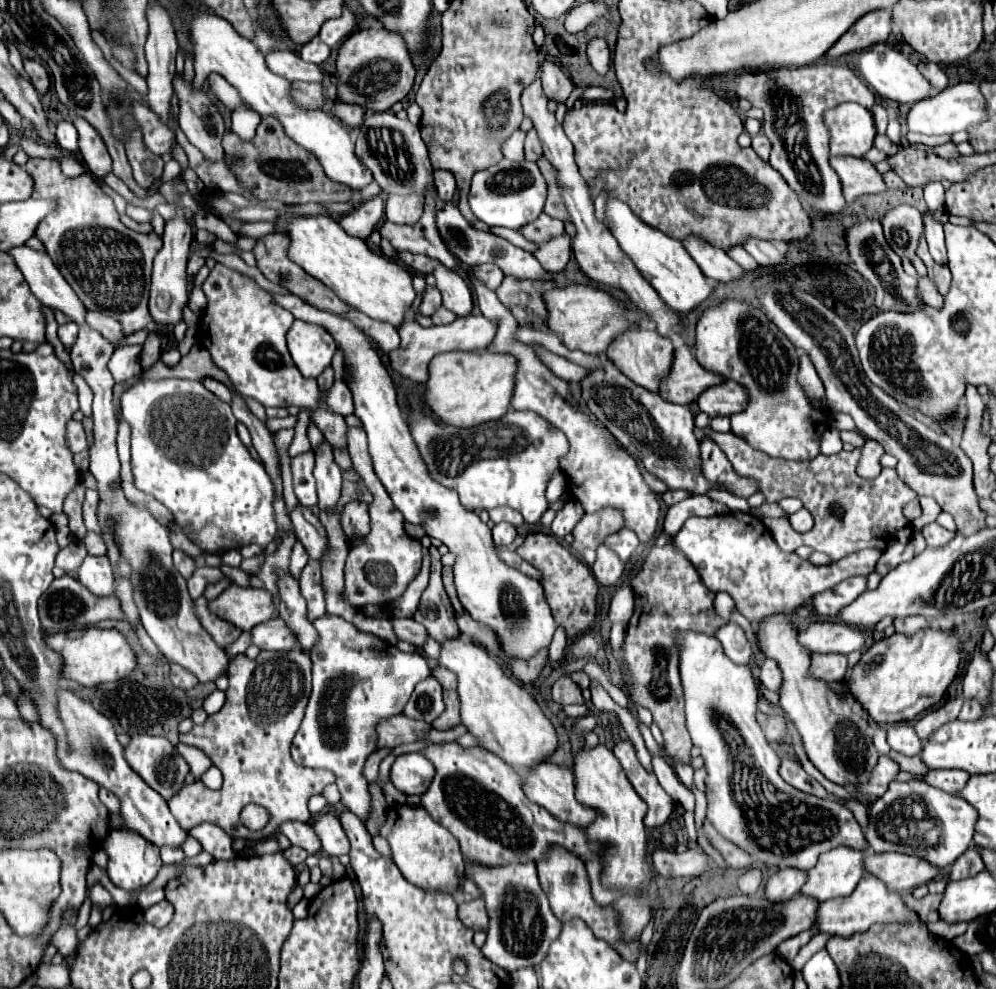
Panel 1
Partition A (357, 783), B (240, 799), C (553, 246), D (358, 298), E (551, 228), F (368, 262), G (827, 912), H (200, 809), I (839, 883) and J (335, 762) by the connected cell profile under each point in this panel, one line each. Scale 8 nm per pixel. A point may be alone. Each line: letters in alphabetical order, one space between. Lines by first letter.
A J
B H
C
D F
E
G
I

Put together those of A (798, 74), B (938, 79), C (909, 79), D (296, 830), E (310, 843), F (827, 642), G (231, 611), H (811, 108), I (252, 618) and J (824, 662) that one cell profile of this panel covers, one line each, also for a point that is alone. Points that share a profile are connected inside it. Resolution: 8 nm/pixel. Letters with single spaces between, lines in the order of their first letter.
A H
B
C
D E
F
G I
J

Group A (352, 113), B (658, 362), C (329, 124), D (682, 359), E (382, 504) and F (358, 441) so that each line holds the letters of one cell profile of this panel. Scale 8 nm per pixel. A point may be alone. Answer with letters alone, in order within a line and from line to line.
A
B
C
D
E F

